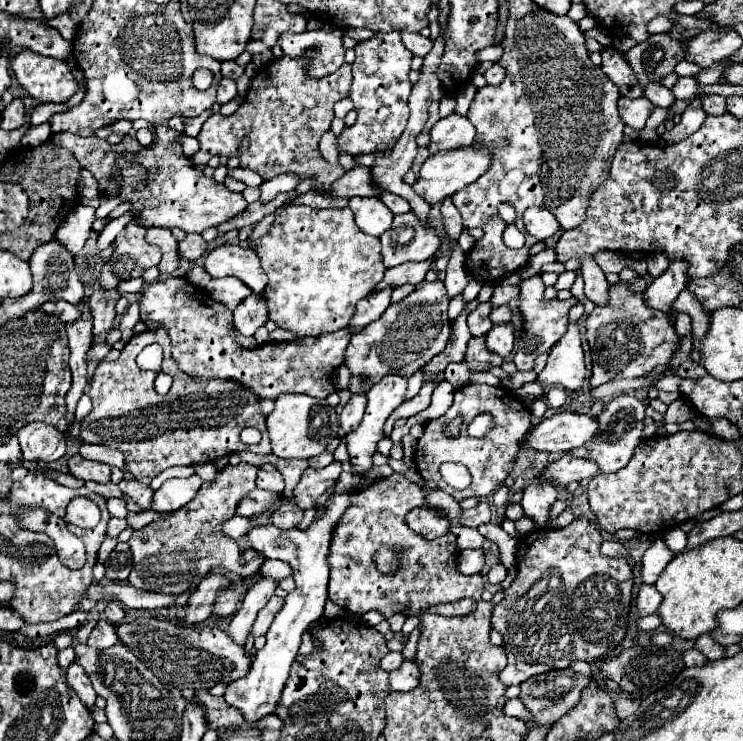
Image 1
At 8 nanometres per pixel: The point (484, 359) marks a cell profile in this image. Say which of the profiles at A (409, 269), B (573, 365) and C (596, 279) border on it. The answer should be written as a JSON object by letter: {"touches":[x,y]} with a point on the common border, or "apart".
{"A":"apart","B":"apart","C":"apart"}

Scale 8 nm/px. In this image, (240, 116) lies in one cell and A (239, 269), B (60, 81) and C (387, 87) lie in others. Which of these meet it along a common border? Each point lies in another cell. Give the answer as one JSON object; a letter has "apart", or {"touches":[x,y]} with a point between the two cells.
{"A":"apart","B":"apart","C":{"touches":[351,81]}}

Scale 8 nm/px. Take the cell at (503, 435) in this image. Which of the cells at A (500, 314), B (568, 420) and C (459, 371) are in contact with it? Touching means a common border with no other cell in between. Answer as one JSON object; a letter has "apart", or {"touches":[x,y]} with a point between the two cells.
{"A":"apart","B":{"touches":[525,435]},"C":{"touches":[462,386]}}

